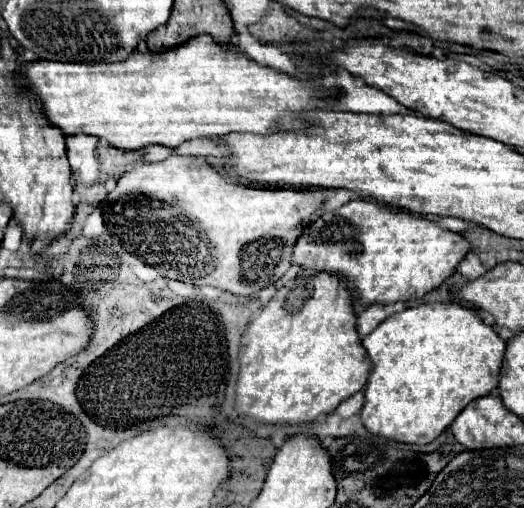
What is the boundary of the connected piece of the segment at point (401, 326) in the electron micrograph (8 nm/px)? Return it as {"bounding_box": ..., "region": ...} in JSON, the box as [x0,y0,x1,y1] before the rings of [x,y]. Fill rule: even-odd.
{"bounding_box":[360,303,506,445],"region":[[[422,303],[418,307],[404,309],[402,315],[396,313],[384,319],[362,339],[362,345],[372,361],[360,411],[364,427],[384,439],[416,445],[432,443],[470,401],[488,395],[496,387],[506,347],[496,331],[476,315],[476,311],[456,303]]]}

